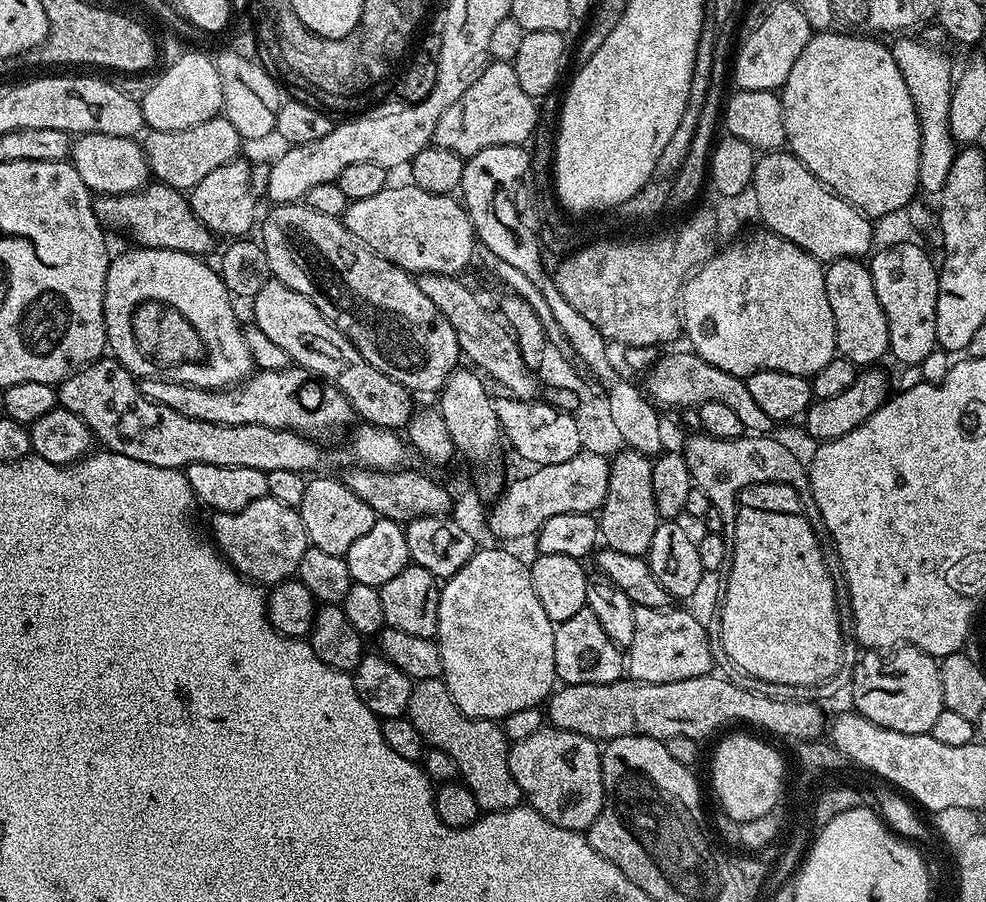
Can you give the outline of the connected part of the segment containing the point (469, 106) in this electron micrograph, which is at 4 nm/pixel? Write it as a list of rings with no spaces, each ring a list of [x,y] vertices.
[[[489,63],[482,78],[438,118],[434,143],[465,158],[478,154],[478,150],[486,150],[486,146],[527,145],[533,139],[537,107],[534,97],[522,90],[511,63]]]

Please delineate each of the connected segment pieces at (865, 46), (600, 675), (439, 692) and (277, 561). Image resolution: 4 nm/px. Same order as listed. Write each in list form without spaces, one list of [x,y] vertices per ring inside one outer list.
[[[820,30],[806,42],[802,54],[798,54],[798,62],[790,69],[790,78],[786,78],[783,88],[779,89],[778,95],[782,102],[782,118],[784,119],[784,139],[787,151],[794,153],[827,188],[838,193],[846,202],[850,202],[858,211],[869,218],[876,216],[888,216],[891,212],[903,213],[908,203],[917,195],[918,185],[918,158],[920,157],[920,119],[916,113],[916,107],[912,101],[910,90],[906,81],[902,78],[902,70],[898,70],[898,62],[894,62],[894,54],[887,43],[879,44],[879,39],[869,38],[864,34],[852,34],[847,36],[837,30]]]
[[[585,606],[574,618],[566,618],[566,622],[556,625],[554,666],[564,684],[605,684],[625,675],[626,656],[619,644],[606,638],[606,630],[602,630],[598,618]]]
[[[443,679],[418,680],[409,694],[406,718],[422,734],[428,748],[442,750],[454,758],[454,766],[463,785],[473,792],[481,813],[505,812],[522,804],[520,787],[510,774],[508,750],[510,741],[495,720],[476,720],[462,714]]]
[[[266,495],[242,510],[218,512],[211,518],[211,543],[245,580],[257,586],[271,586],[297,575],[302,554],[310,546],[297,509],[282,506],[282,502],[274,502],[274,498]]]

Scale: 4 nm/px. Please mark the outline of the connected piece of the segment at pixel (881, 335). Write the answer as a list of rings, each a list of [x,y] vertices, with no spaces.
[[[863,259],[833,260],[825,267],[826,298],[830,298],[830,311],[834,313],[836,350],[857,366],[872,366],[889,355],[888,327],[882,302],[874,294],[871,267]]]

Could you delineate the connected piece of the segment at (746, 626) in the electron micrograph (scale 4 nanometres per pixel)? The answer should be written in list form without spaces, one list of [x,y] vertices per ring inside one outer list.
[[[741,507],[736,514],[734,522],[734,538],[730,542],[730,563],[727,565],[726,573],[728,572],[728,585],[724,588],[724,605],[720,608],[720,644],[718,640],[718,648],[728,655],[728,660],[736,668],[741,668],[748,676],[753,676],[756,680],[761,680],[764,684],[785,684],[788,688],[807,689],[809,684],[821,684],[823,680],[829,680],[831,676],[837,675],[841,671],[840,659],[844,656],[844,636],[840,633],[840,608],[836,605],[836,584],[832,581],[832,576],[828,573],[828,564],[824,561],[824,552],[820,549],[820,540],[816,537],[816,532],[812,529],[812,524],[804,516],[795,516],[792,512],[771,512],[768,508],[744,508]]]

